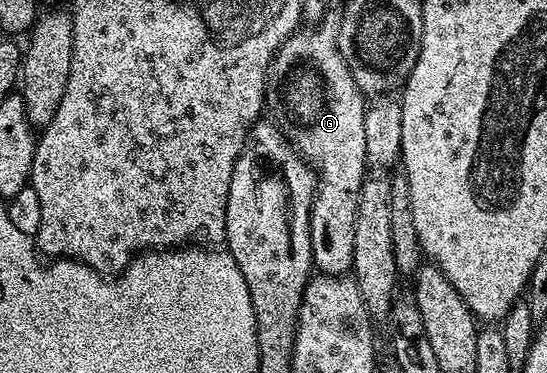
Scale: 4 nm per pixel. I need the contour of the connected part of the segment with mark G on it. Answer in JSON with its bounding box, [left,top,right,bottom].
[266,26,368,276]

